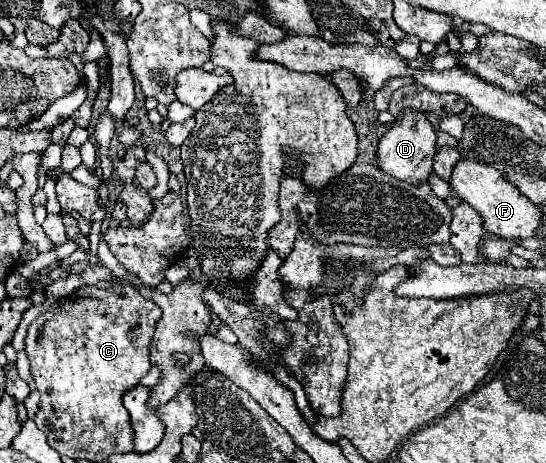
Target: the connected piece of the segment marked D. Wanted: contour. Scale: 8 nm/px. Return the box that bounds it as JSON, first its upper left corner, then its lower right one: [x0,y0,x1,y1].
[378,109,436,183]

